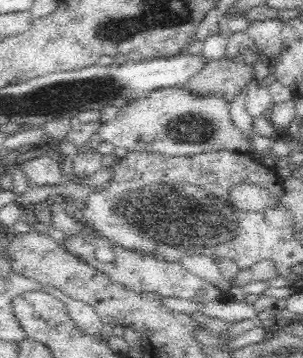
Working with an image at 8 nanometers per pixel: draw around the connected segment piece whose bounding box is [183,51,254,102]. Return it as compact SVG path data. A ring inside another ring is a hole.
M240 51L235 59L227 59L226 56L220 60L208 59L206 66L183 84L183 88L194 96L216 95L231 102L253 77L253 64L244 64Z

